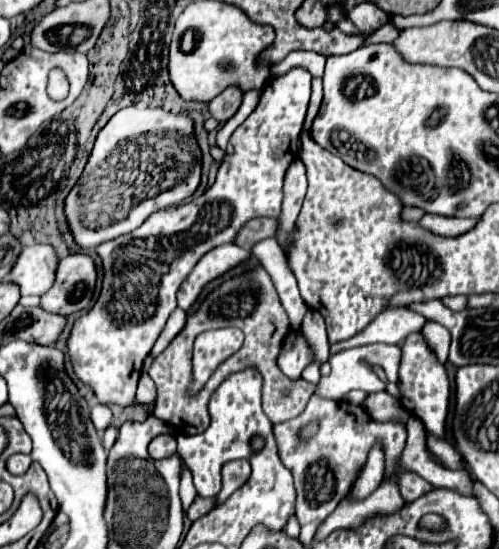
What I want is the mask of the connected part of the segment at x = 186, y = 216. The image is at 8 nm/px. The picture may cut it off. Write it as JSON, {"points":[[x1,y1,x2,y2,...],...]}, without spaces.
{"points":[[292,69,282,77,270,79,262,91,262,99,258,107,232,133,216,183,202,197,194,199,192,203,186,203,184,207,170,207,170,209,152,213,150,219,144,221,136,231,96,247,96,253,102,259,102,271,104,271,100,297,86,315,76,319,66,345,68,345,68,355,70,355,76,377,84,385,92,387,100,403,104,405,116,403,122,407,134,403,134,393,136,393,142,361,150,353,160,331,164,329,166,319,176,309,176,291,182,285,182,281,188,277,192,267,198,263,198,259,222,243,232,243,238,229,246,221,254,217,276,219,280,215,284,175,290,163,298,159,298,151,300,151,300,131,306,117,308,101,310,101,310,83,312,83,312,75,304,69]]}

